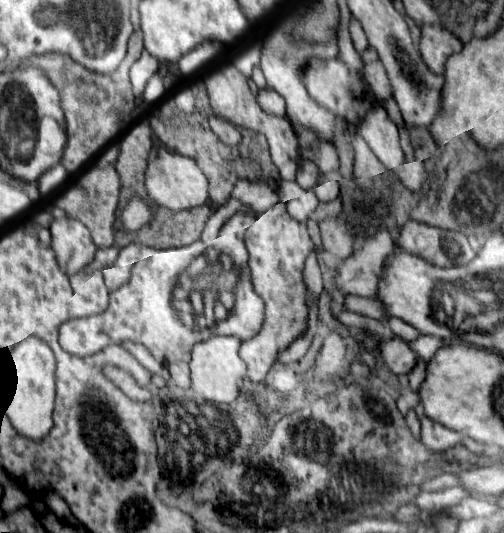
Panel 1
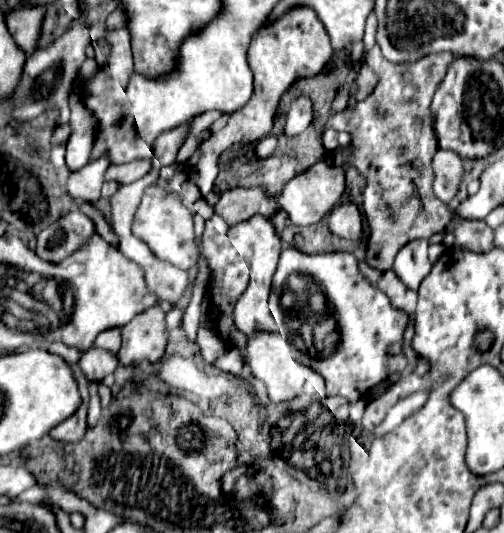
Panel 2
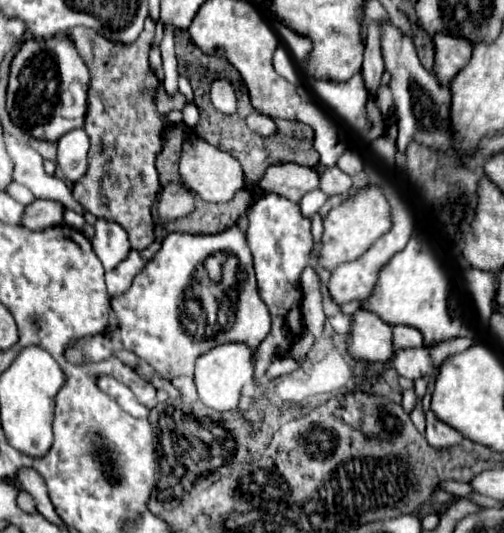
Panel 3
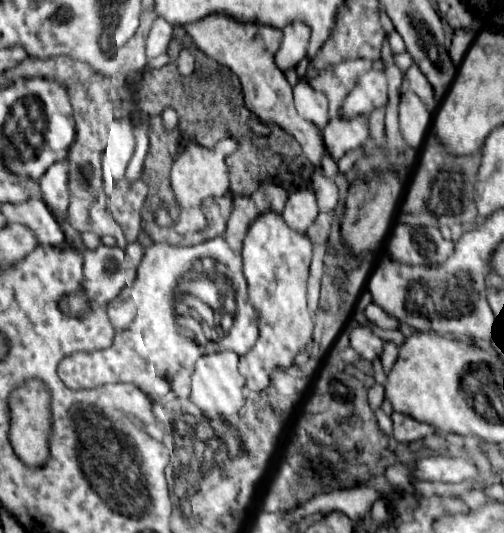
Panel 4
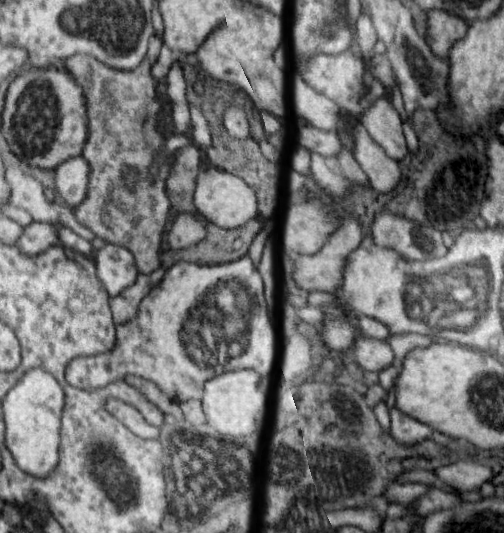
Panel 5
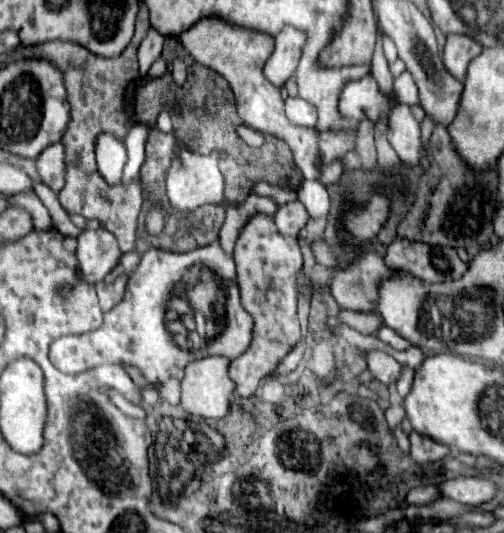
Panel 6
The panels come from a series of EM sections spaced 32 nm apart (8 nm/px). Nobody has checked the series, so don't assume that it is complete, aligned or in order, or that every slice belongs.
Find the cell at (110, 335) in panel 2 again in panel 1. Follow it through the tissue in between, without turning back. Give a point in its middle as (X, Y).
(404, 330)

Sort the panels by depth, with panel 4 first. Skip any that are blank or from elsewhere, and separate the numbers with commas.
4, 6, 1, 5, 3, 2

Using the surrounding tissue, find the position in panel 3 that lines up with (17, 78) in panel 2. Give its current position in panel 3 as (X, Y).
(457, 106)

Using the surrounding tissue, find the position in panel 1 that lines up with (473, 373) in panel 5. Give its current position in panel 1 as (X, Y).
(497, 378)

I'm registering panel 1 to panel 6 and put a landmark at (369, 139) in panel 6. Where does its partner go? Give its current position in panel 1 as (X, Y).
(345, 134)

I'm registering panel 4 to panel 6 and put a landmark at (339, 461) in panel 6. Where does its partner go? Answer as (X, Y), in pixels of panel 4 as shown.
(316, 438)

